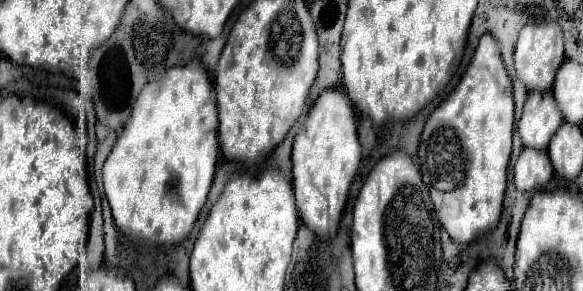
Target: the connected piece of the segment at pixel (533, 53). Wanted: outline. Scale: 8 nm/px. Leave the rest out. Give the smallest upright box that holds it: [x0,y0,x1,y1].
[514,22,564,90]

